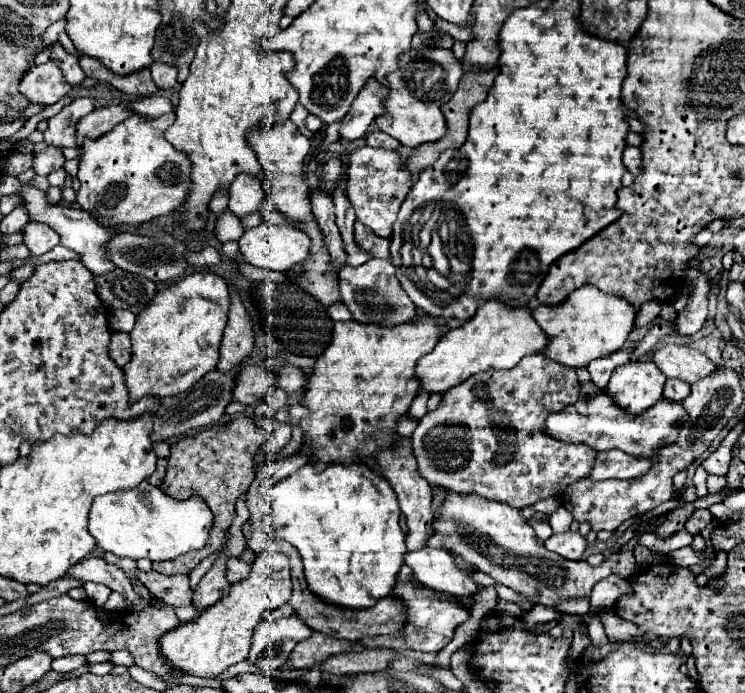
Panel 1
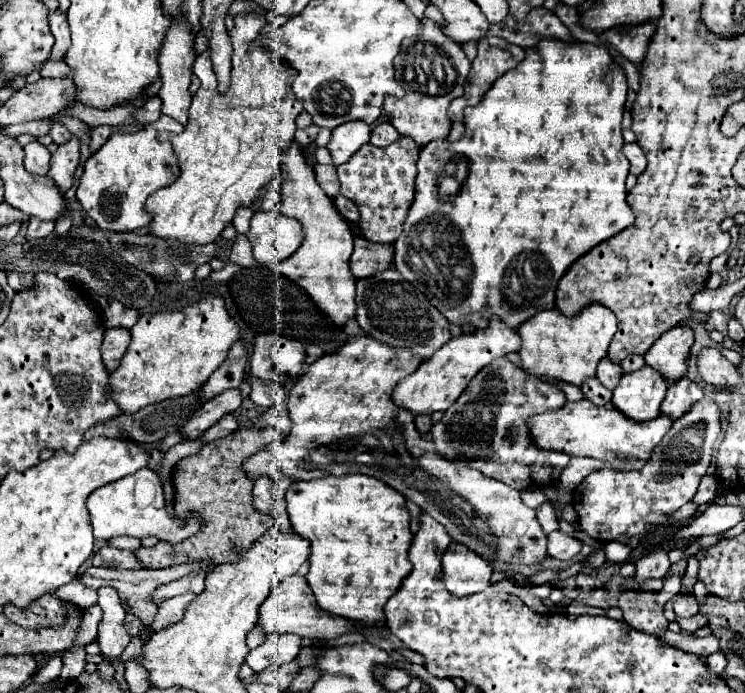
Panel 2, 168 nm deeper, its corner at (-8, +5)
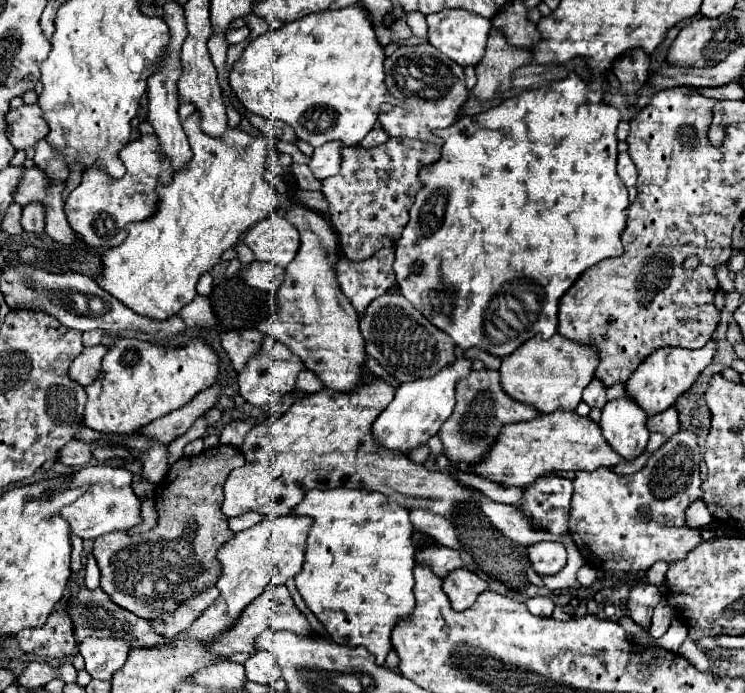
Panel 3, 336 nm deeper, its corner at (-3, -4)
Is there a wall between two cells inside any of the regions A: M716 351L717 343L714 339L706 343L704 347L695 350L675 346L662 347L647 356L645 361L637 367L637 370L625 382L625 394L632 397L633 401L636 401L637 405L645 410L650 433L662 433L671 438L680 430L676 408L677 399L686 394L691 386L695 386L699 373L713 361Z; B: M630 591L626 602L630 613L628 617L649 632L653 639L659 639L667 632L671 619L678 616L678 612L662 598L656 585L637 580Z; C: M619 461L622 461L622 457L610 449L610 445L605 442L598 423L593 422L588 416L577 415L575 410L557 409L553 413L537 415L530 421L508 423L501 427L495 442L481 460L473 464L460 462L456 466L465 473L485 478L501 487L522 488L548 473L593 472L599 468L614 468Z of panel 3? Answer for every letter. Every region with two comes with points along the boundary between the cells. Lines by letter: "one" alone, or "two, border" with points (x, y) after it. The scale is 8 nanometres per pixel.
A: two, border (675, 406), (669, 406), (648, 418)
B: two, border (662, 598), (653, 609), (647, 630)
C: one

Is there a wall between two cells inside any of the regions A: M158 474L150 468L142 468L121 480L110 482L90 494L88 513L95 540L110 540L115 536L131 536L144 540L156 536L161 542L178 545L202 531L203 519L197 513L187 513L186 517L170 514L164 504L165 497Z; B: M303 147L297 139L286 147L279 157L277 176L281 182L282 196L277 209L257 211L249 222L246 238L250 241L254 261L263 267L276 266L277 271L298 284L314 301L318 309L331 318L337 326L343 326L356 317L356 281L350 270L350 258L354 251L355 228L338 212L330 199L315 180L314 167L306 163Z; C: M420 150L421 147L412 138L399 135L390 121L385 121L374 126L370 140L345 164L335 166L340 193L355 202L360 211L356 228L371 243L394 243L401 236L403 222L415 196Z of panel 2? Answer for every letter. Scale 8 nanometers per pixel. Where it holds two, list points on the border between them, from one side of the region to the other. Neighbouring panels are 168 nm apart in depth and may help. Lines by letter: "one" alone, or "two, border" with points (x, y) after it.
A: one
B: two, border (277, 210), (293, 217), (301, 225), (303, 237), (293, 253), (280, 261), (276, 266)
C: two, border (399, 135), (391, 143), (384, 146), (375, 145), (369, 141)

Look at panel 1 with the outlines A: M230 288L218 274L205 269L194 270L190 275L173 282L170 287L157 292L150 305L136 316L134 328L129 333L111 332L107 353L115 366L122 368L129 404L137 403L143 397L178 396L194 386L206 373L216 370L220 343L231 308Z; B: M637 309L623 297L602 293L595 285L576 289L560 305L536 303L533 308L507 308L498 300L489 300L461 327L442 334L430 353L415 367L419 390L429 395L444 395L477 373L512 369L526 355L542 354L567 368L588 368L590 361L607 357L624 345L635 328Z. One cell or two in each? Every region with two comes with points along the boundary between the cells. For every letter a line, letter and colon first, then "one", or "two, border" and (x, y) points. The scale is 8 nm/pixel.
A: two, border (129, 333), (130, 357), (128, 362), (121, 367)
B: two, border (531, 308), (530, 317), (546, 338), (546, 344), (541, 349), (541, 353)

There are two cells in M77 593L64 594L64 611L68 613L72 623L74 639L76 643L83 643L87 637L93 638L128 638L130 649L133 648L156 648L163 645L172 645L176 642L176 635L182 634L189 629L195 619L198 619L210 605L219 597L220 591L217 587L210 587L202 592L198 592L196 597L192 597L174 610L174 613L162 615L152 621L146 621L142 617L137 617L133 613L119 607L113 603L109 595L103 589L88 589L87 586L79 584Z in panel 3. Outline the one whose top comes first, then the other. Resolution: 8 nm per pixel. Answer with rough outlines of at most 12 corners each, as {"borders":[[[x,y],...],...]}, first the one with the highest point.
{"borders":[[[79,584],[64,594],[76,643],[128,638],[130,649],[172,645],[150,621]],[[217,587],[198,592],[150,621],[157,633],[176,638],[219,597]]]}

